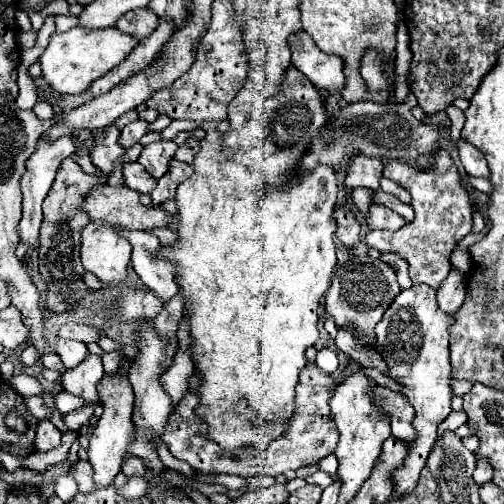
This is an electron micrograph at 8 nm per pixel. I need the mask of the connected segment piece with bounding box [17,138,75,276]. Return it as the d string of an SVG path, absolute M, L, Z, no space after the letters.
M59 138L59 140L53 142L53 144L39 144L37 150L29 156L29 160L27 160L27 164L25 164L27 170L25 170L23 178L21 178L21 190L23 190L23 218L21 218L17 230L19 230L21 242L29 246L29 248L27 248L27 254L25 254L23 260L21 260L21 262L23 262L23 268L25 268L25 272L27 272L29 276L31 276L31 264L29 264L31 252L39 248L39 226L41 226L41 220L43 220L41 204L43 204L43 200L45 200L45 196L47 196L47 192L49 192L53 180L55 180L55 174L57 174L59 164L61 164L67 156L71 156L73 152L75 152L73 140L71 140L71 138Z

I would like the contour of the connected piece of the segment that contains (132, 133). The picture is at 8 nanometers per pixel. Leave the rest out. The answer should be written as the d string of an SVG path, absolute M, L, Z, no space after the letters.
M137 118L137 120L129 122L129 124L121 130L119 142L121 142L123 148L131 148L131 146L137 144L137 140L139 140L143 134L147 134L147 132L149 132L149 122Z

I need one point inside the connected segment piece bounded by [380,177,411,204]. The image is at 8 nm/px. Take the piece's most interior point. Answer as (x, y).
(387, 185)

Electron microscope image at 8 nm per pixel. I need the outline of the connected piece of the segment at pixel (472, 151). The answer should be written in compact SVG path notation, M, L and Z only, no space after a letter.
M459 140L457 144L459 148L459 158L463 162L463 168L469 176L475 176L475 178L487 178L489 180L489 168L487 168L487 160L485 156L471 144L467 144L465 140Z

